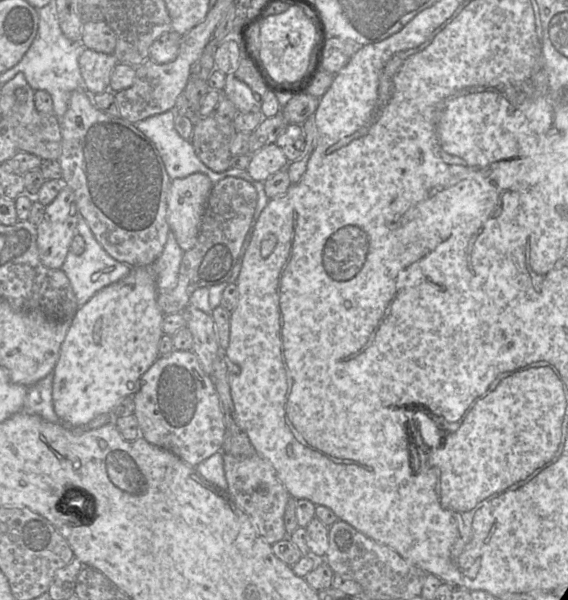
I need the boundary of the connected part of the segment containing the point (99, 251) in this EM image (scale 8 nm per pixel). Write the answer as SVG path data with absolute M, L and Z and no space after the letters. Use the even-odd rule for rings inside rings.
M81 216L78 218L77 234L83 237L85 250L81 255L75 255L69 251L61 269L71 283L77 304L83 306L98 291L125 277L132 267L112 258L96 240L87 222Z

